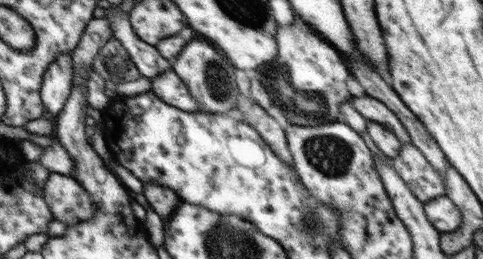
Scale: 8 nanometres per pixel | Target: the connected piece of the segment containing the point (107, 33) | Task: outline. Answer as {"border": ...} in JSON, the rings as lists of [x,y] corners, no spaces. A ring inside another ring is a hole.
{"border":[[[106,17],[88,21],[78,46],[70,53],[73,72],[75,68],[92,70],[93,60],[99,54],[99,50],[113,37],[111,22]]]}

